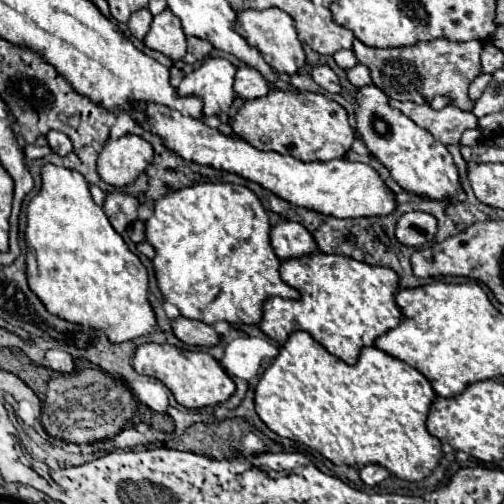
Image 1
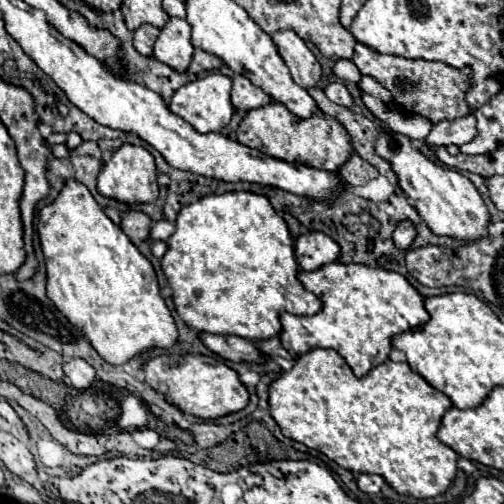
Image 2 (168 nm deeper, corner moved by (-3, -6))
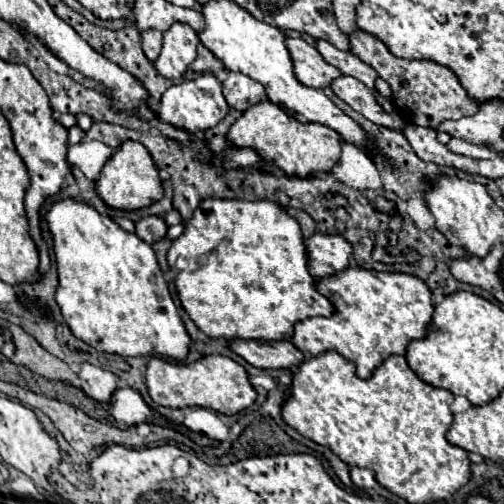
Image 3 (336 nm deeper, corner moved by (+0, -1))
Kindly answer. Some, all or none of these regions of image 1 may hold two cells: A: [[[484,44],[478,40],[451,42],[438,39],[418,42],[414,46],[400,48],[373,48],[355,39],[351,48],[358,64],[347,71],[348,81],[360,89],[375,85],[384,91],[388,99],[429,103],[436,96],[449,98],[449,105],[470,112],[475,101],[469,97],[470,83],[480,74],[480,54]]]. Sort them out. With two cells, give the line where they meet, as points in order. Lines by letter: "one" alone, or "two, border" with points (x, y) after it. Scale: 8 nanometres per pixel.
A: two, border (358, 63), (361, 63), (369, 70), (373, 84)

